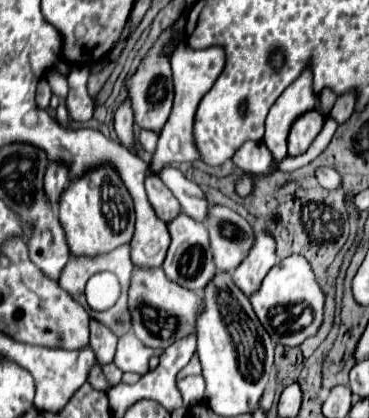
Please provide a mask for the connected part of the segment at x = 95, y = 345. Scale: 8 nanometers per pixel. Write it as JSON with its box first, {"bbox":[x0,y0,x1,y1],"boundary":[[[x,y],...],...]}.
{"bbox":[90,319,116,363],"boundary":[[[90,319],[90,347],[94,349],[98,363],[110,363],[114,359],[114,347],[116,347],[116,335],[102,325],[96,319]]]}

